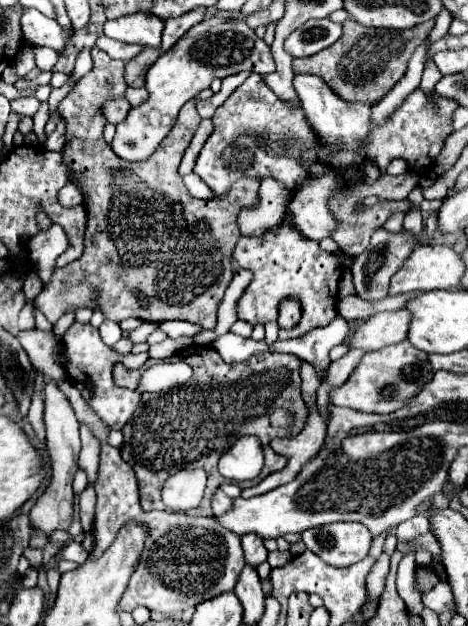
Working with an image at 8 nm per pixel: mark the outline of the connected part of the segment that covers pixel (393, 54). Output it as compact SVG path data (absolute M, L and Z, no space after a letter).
M347 19L343 23L343 35L335 45L305 59L293 59L293 71L323 77L323 81L347 101L377 103L405 75L413 51L427 39L433 25L435 21L427 21L407 31L383 31L365 29L353 19Z

